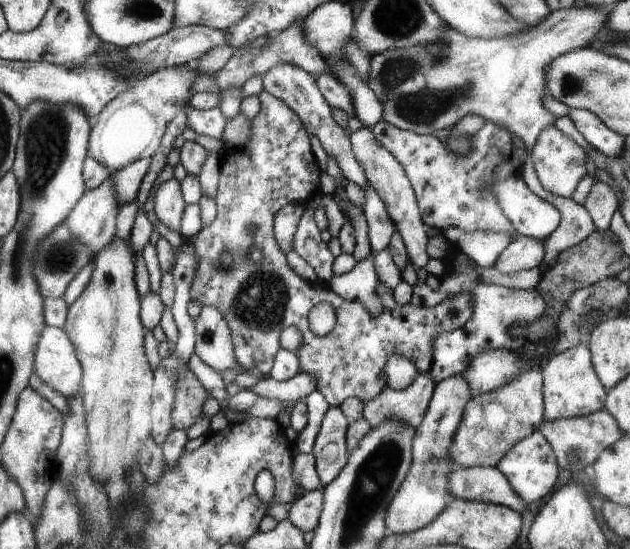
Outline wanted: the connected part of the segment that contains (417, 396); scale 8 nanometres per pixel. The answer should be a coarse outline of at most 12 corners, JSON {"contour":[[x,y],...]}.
{"contour":[[419,372],[401,392],[385,384],[363,402],[371,428],[385,418],[417,428],[437,382]]}

